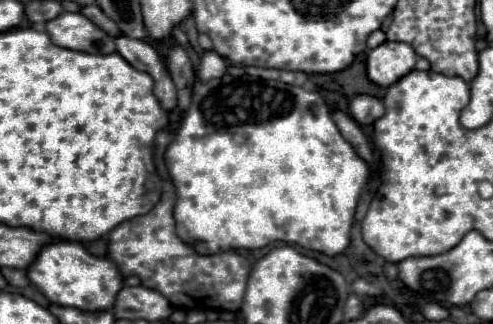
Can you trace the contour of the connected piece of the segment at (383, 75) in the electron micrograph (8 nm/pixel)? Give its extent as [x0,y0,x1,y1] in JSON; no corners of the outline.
[366,41,416,87]

